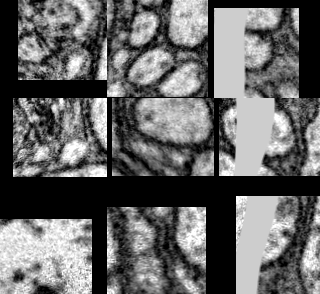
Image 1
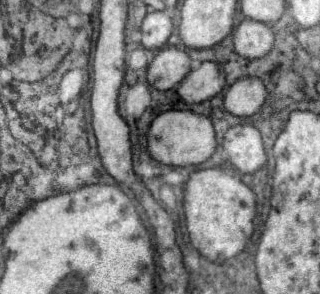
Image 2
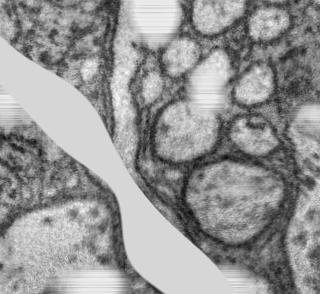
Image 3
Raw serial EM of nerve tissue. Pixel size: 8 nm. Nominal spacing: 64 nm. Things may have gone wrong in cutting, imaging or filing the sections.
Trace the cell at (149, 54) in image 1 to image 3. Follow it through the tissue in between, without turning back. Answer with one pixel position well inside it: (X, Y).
(181, 55)

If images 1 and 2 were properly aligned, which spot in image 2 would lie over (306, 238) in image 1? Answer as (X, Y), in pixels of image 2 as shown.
(263, 235)

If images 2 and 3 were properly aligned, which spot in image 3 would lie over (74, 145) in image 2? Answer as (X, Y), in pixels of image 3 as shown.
(58, 158)

